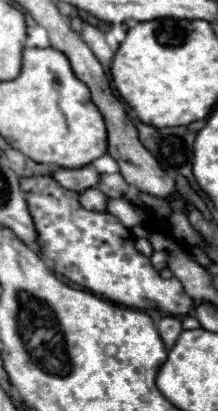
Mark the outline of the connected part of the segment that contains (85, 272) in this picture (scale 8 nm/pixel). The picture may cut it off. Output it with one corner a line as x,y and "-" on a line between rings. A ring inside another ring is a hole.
40,175
40,177
26,177
20,179
20,187
26,193
28,209
34,217
36,229
38,229
38,241
40,241
40,253
48,259
54,261
56,269
68,277
70,281
78,283
80,287
108,297
110,301
132,307
132,309
158,309
168,315
188,315
194,309
194,301
184,293
182,283
172,277
172,279
162,279
160,273
150,265
150,259
140,255
134,249
134,239
130,231
110,213
106,211
88,211
78,203
78,193
68,191
60,187
50,175

